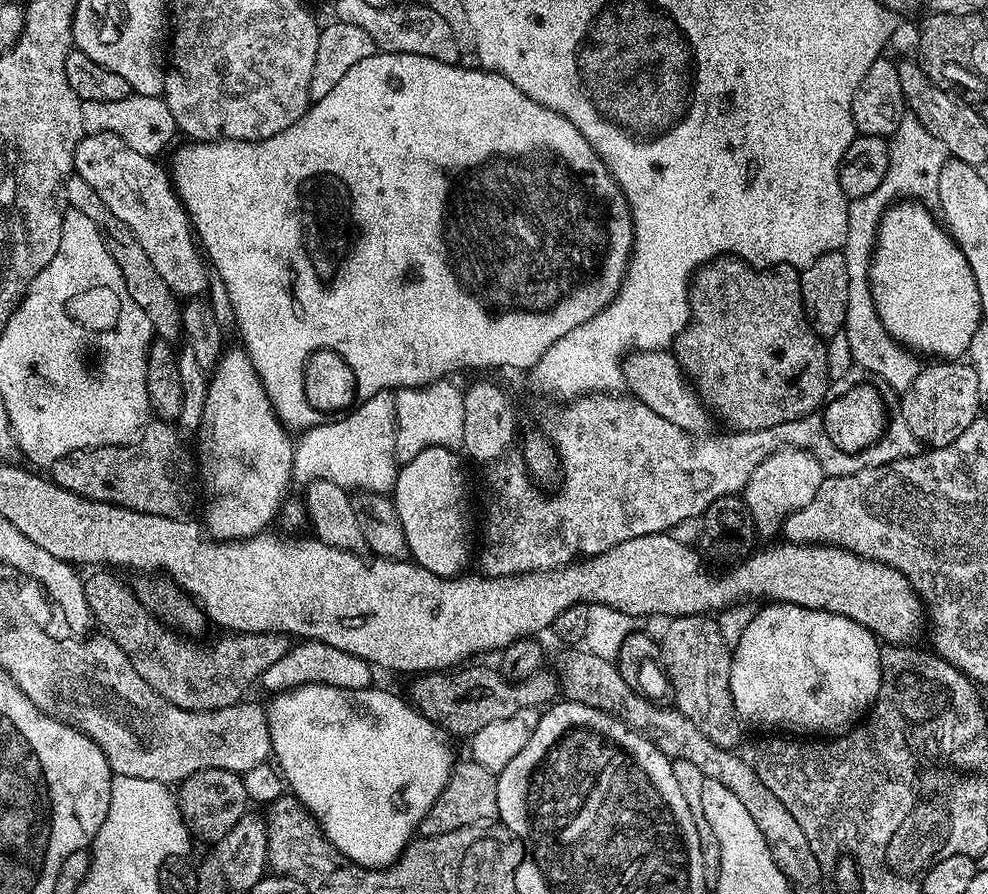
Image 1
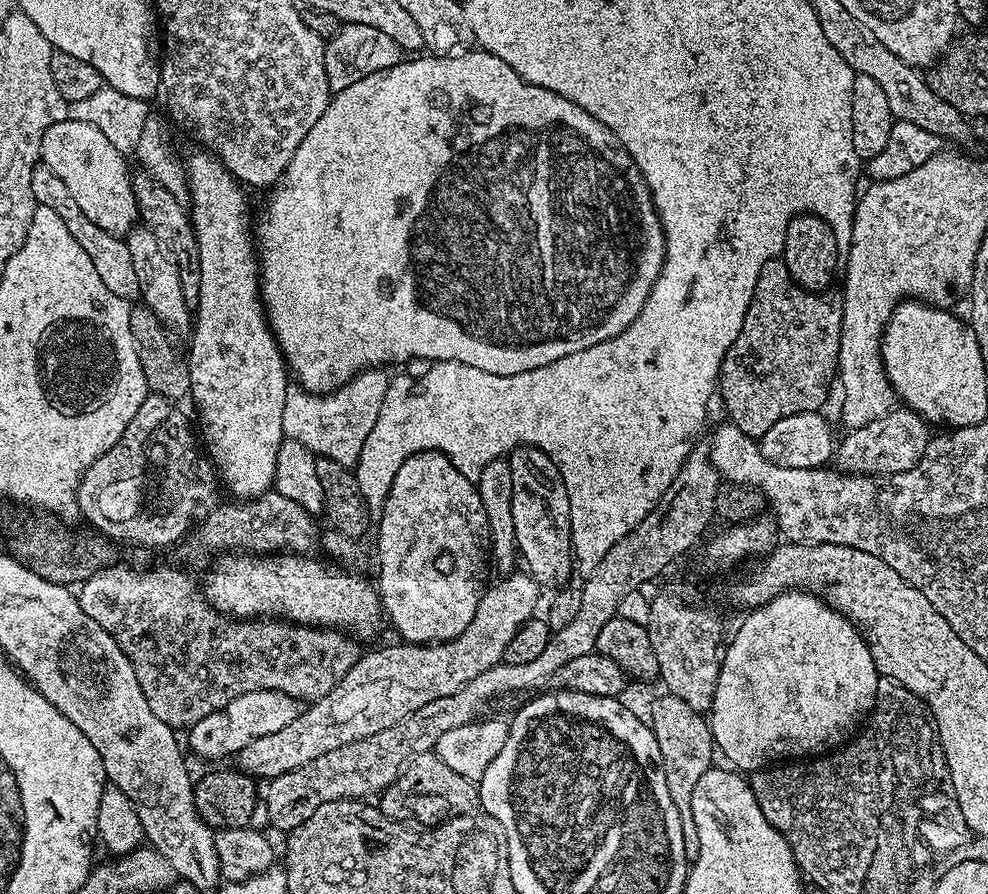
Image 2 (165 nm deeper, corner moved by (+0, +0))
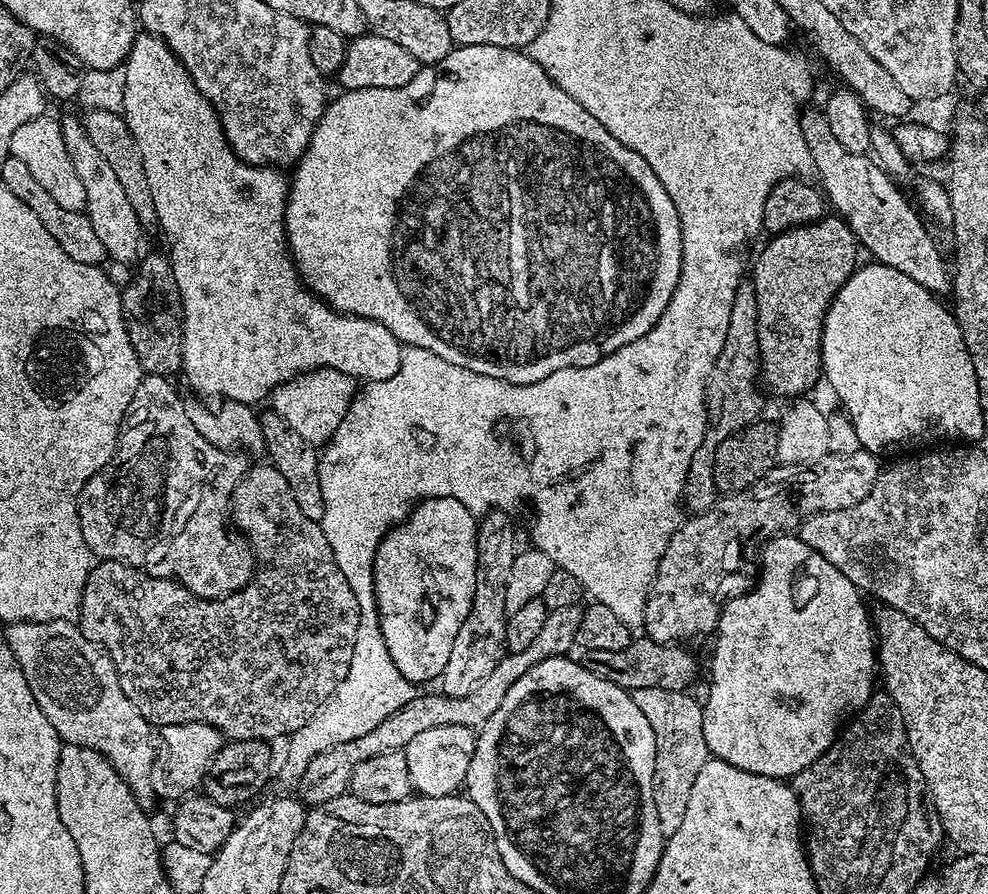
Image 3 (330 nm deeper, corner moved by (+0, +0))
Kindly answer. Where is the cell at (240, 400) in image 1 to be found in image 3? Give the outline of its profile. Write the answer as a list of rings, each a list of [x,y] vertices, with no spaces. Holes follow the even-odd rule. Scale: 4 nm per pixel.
[[[145,31],[137,34],[132,43],[132,49],[128,52],[128,59],[124,61],[122,67],[126,74],[122,115],[130,126],[130,134],[134,134],[134,142],[138,142],[138,150],[142,154],[142,166],[146,166],[146,183],[149,184],[150,195],[154,198],[154,210],[158,214],[160,223],[159,231],[164,232],[165,238],[168,239],[166,252],[172,262],[174,282],[178,282],[180,304],[184,308],[182,317],[184,336],[180,340],[182,376],[188,379],[189,386],[196,391],[193,393],[204,398],[221,396],[221,401],[224,402],[233,400],[239,404],[255,405],[256,400],[262,399],[263,396],[265,399],[284,381],[292,380],[297,374],[311,372],[315,368],[335,368],[338,365],[342,374],[352,377],[357,382],[385,380],[398,374],[402,345],[397,336],[390,334],[390,330],[386,330],[386,326],[382,326],[378,322],[367,320],[361,316],[345,316],[336,309],[328,307],[302,283],[285,244],[284,215],[288,205],[289,177],[283,176],[280,173],[283,171],[279,167],[260,168],[256,164],[248,164],[236,157],[234,150],[228,145],[220,119],[216,117],[216,112],[210,106],[210,102],[192,85],[192,79],[188,76],[188,71],[180,65],[179,58],[170,51],[166,42],[162,42],[157,36],[152,36]]]

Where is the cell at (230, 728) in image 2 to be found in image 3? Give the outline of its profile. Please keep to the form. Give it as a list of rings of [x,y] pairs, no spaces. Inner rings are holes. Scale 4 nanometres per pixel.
[[[190,722],[189,724],[166,724],[159,729],[156,757],[152,767],[152,785],[157,797],[163,800],[176,800],[187,797],[201,787],[208,767],[214,762],[221,748],[226,743],[225,737],[214,726]]]

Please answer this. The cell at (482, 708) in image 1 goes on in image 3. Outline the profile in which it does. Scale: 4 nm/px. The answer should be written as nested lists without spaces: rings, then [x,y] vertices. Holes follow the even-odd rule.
[[[634,638],[626,650],[590,650],[584,652],[582,663],[590,674],[606,678],[619,688],[657,688],[683,692],[696,680],[696,660],[680,644],[659,644],[647,638]]]

